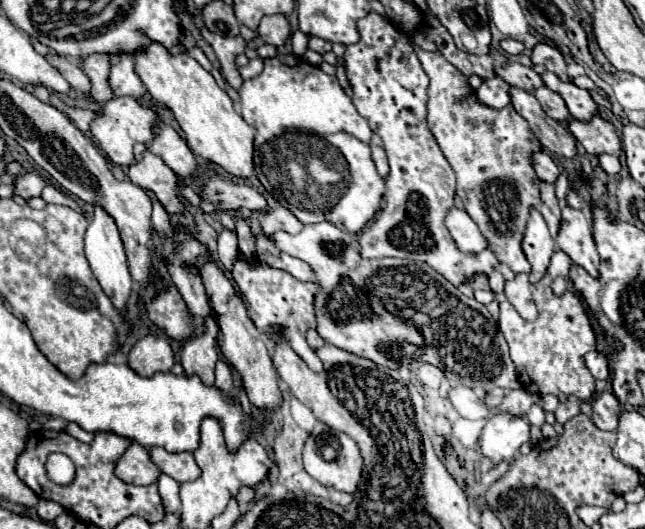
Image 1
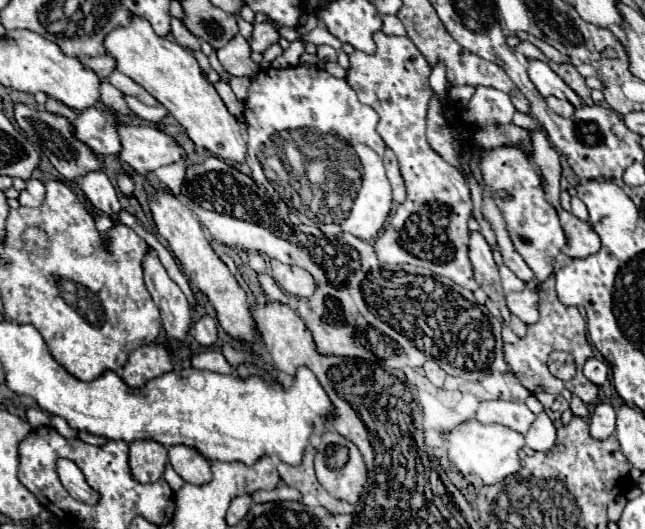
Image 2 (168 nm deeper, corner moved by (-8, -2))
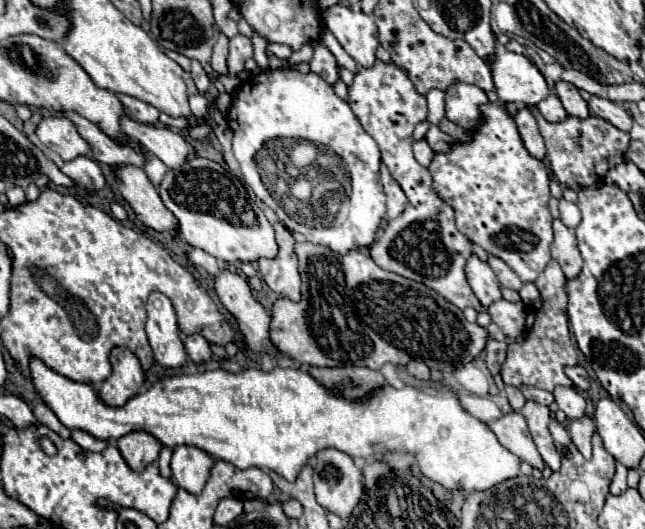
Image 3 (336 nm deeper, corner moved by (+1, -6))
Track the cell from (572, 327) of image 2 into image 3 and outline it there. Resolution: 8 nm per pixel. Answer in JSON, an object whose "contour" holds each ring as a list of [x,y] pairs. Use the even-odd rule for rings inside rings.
{"contour":[[[555,259],[549,261],[545,271],[537,277],[535,285],[541,293],[539,305],[531,305],[527,311],[527,325],[523,331],[523,341],[509,345],[507,349],[507,359],[501,365],[501,377],[505,385],[521,389],[523,385],[527,387],[537,387],[545,391],[553,391],[557,385],[573,387],[571,379],[567,379],[563,367],[575,365],[577,363],[577,347],[571,341],[571,331],[569,331],[569,319],[567,319],[567,295],[563,291],[565,275],[555,263]]]}

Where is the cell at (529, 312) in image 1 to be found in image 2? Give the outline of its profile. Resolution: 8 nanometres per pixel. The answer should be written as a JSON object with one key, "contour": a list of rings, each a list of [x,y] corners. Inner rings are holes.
{"contour":[[[532,279],[526,283],[526,289],[520,293],[506,293],[506,305],[512,315],[522,323],[532,325],[538,319],[538,281]]]}

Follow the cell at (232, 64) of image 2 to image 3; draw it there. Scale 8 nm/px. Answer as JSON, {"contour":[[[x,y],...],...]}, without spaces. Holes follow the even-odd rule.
{"contour":[[[221,33],[217,43],[215,43],[215,49],[213,49],[211,67],[219,75],[228,74],[227,58],[229,49],[229,39]]]}

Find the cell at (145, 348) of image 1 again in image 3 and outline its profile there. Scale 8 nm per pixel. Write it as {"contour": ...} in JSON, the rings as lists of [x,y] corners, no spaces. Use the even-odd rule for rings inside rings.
{"contour":[[[115,347],[111,351],[111,365],[113,373],[109,379],[103,381],[99,387],[99,397],[113,407],[119,407],[127,403],[145,383],[145,371],[139,363],[139,359],[127,351],[125,347]]]}

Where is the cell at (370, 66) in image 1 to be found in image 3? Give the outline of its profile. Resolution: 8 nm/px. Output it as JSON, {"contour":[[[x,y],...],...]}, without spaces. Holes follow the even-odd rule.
{"contour":[[[377,59],[373,67],[357,69],[355,79],[349,85],[349,105],[363,129],[377,141],[381,149],[381,161],[387,165],[389,173],[409,199],[405,211],[387,221],[385,229],[377,235],[377,241],[373,241],[369,247],[371,259],[375,259],[381,269],[399,273],[435,289],[459,309],[475,307],[481,311],[481,303],[473,295],[463,273],[465,261],[473,253],[471,243],[455,227],[455,211],[451,211],[451,207],[447,207],[447,203],[443,203],[443,199],[431,191],[431,173],[427,167],[419,165],[413,157],[415,125],[427,119],[425,95],[415,91],[415,85],[403,67],[395,67],[395,63],[383,63]]]}

